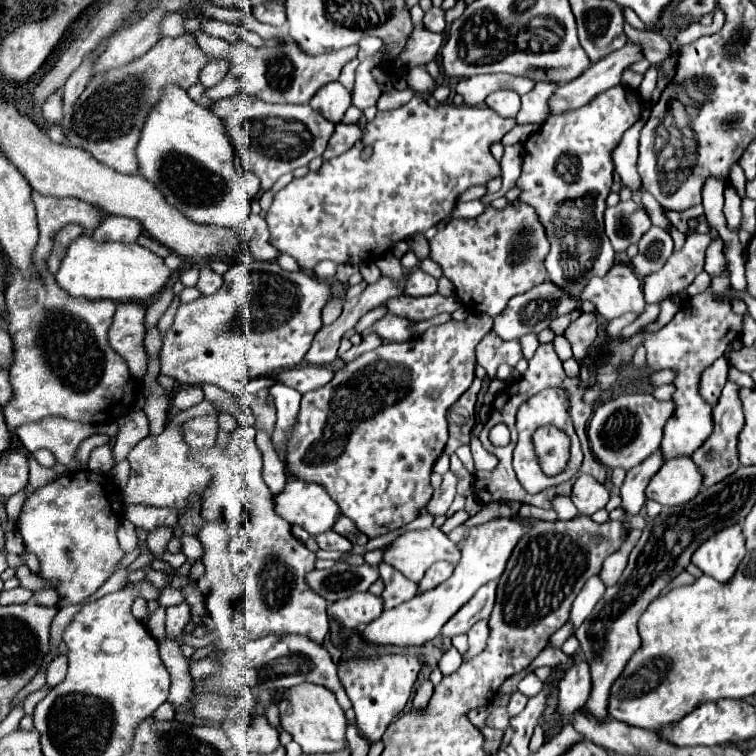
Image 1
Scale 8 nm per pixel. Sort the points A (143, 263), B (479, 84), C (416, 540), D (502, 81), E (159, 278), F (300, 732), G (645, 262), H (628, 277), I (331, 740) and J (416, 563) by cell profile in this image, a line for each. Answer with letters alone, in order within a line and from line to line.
A E
B D
C J
F I
G
H

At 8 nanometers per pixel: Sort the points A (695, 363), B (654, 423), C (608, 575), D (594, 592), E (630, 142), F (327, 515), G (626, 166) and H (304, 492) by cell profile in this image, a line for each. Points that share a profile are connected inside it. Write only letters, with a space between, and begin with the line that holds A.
A
B
C
D
E G
F H

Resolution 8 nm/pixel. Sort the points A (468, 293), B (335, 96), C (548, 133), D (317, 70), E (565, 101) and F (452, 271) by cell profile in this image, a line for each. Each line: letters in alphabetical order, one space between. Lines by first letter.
A F
B
C
D
E

